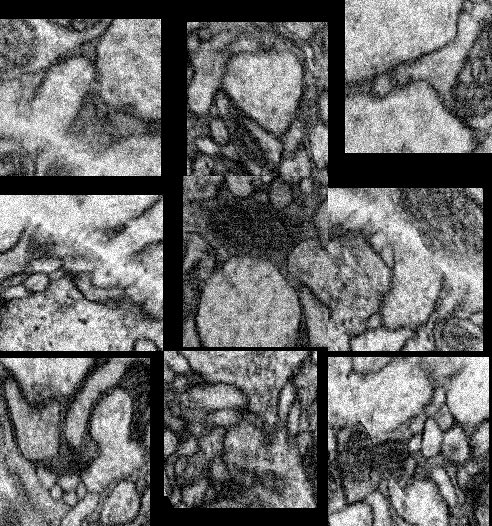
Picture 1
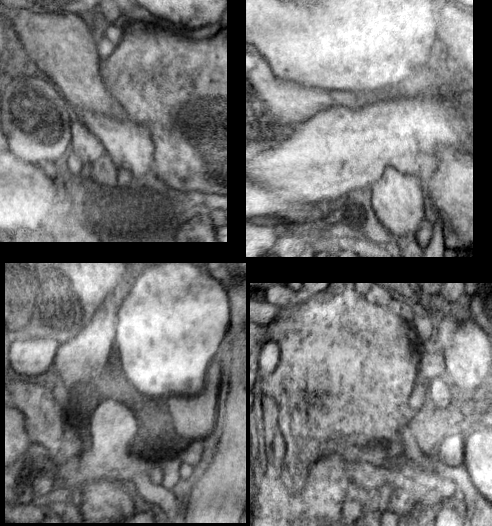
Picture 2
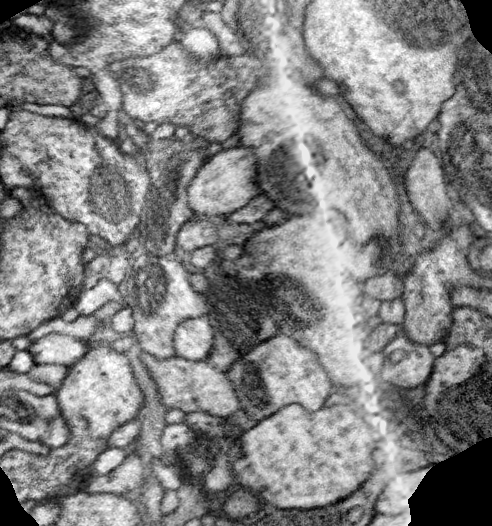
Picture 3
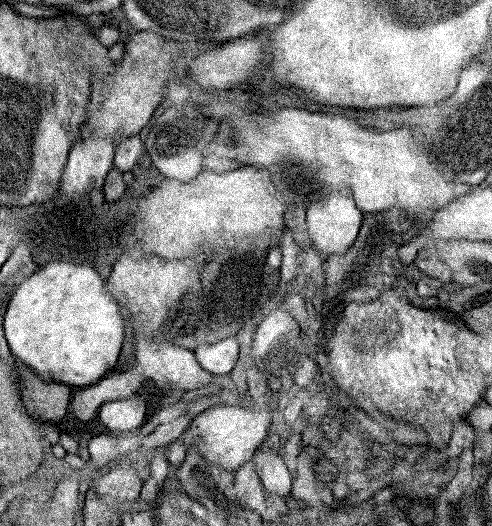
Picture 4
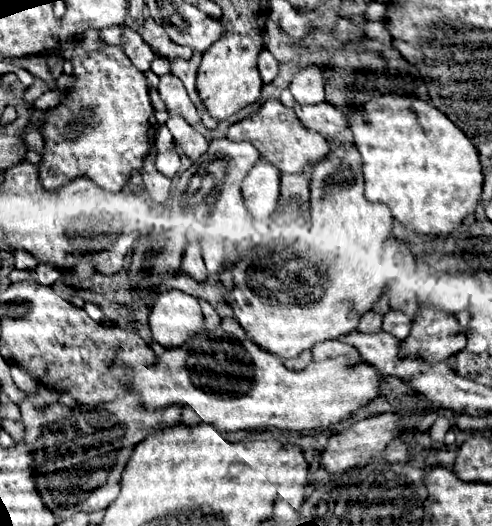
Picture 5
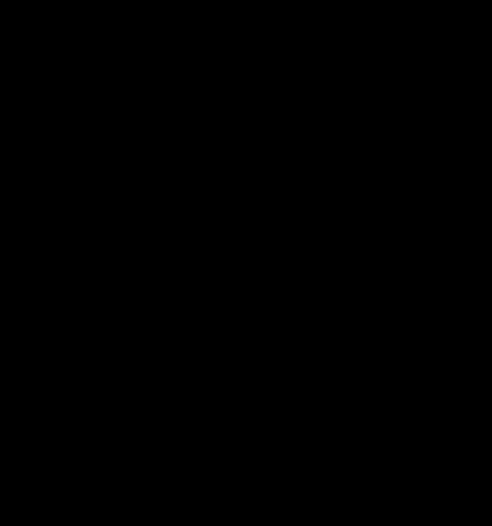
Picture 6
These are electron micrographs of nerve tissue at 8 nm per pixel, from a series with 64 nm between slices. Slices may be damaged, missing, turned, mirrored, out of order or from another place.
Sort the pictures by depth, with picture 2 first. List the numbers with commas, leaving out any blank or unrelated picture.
2, 1, 4, 3, 5

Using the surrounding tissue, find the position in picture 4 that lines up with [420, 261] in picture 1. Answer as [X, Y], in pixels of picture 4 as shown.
[154, 69]

